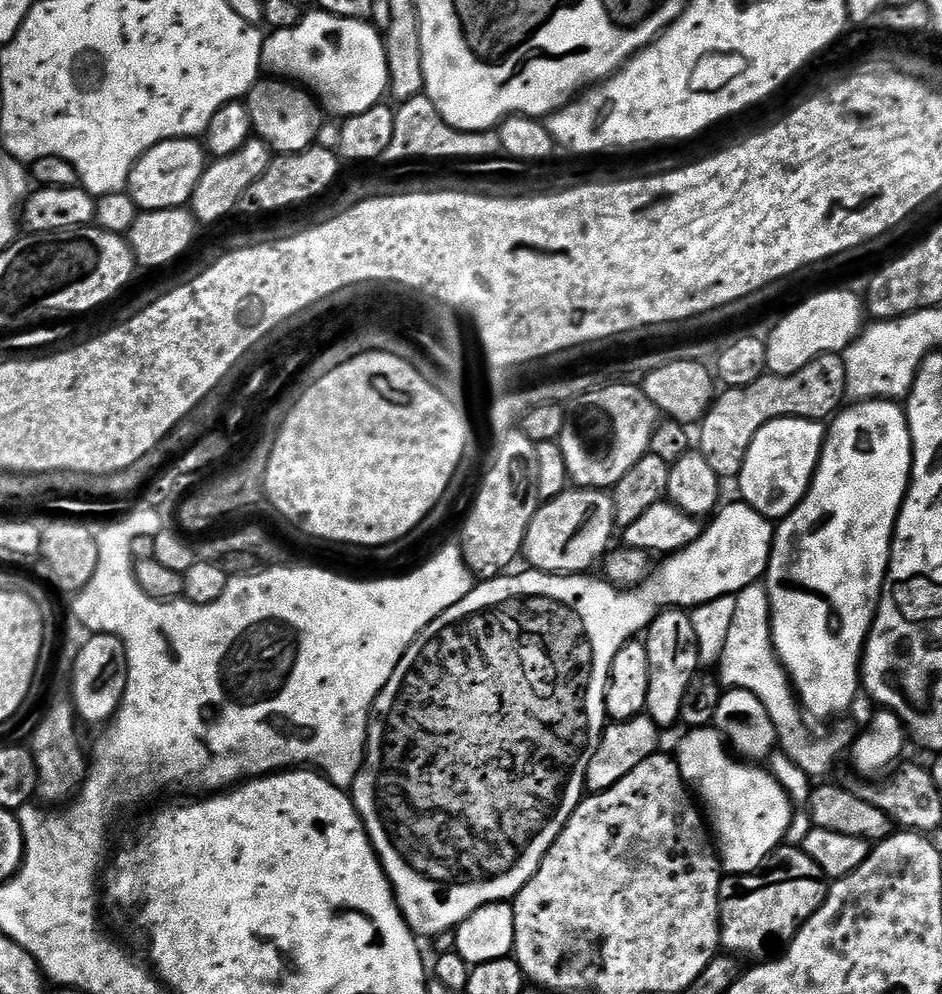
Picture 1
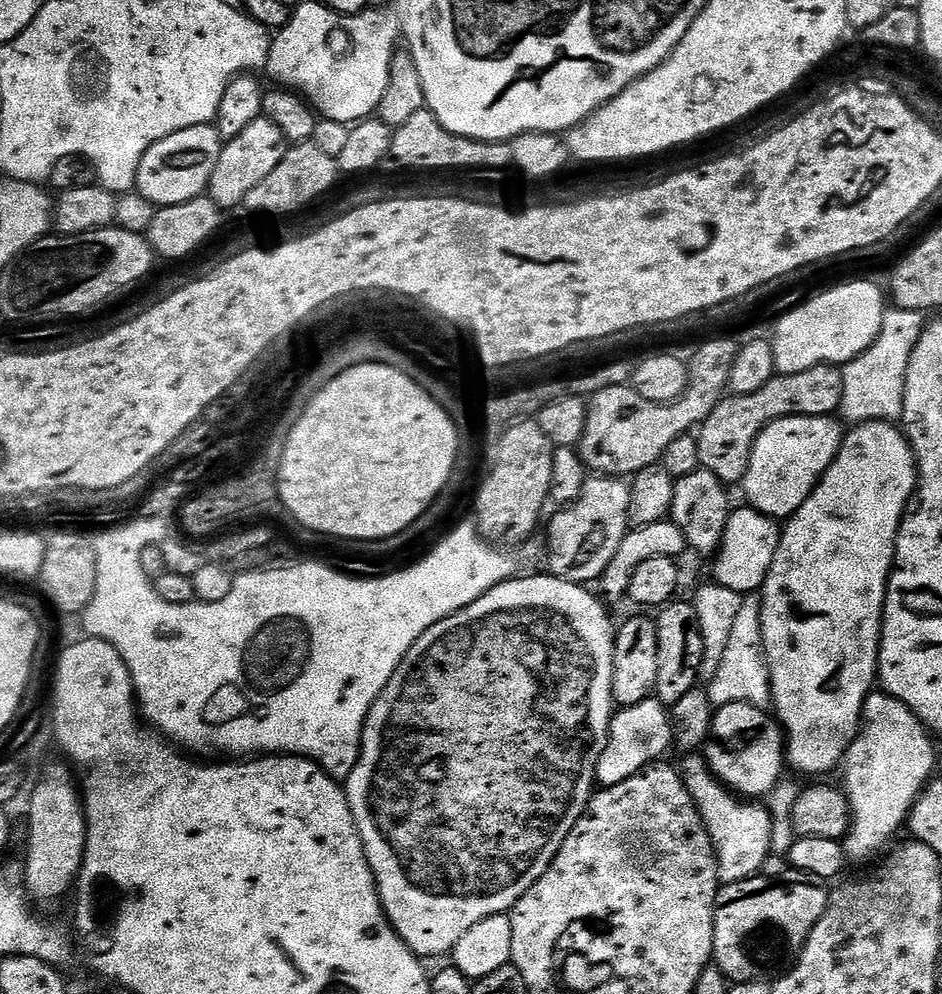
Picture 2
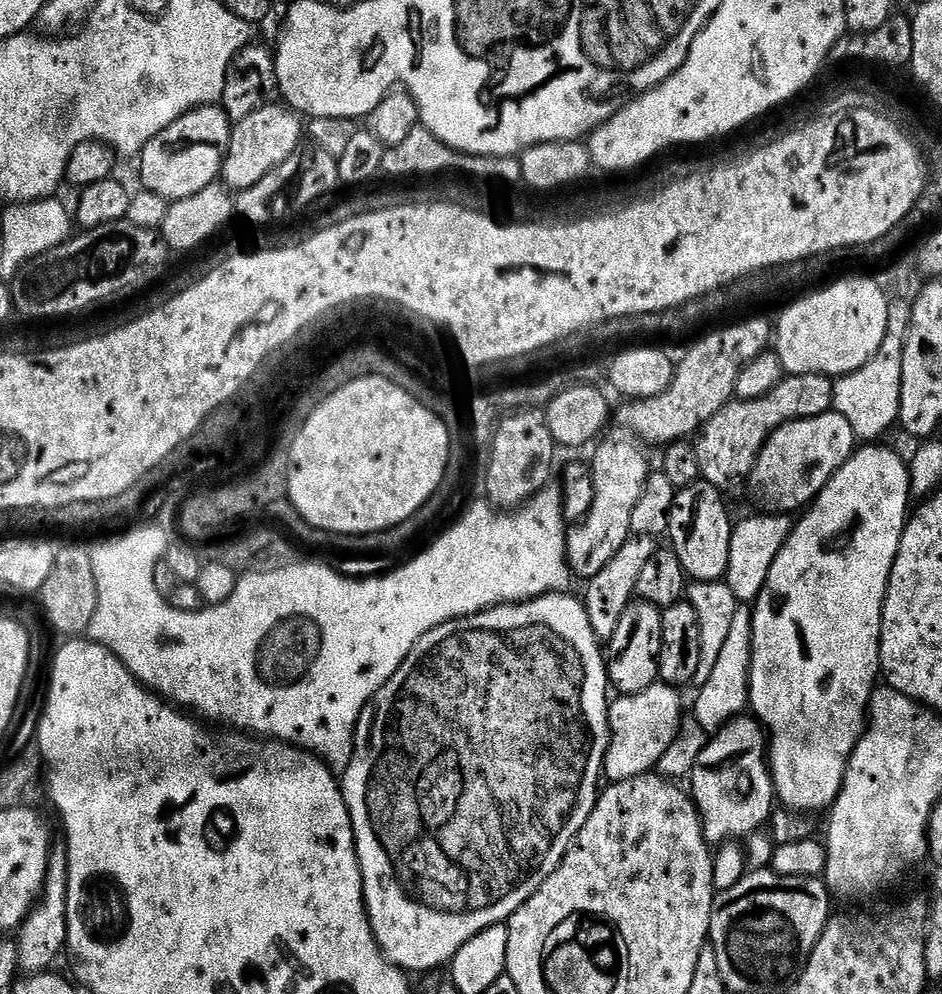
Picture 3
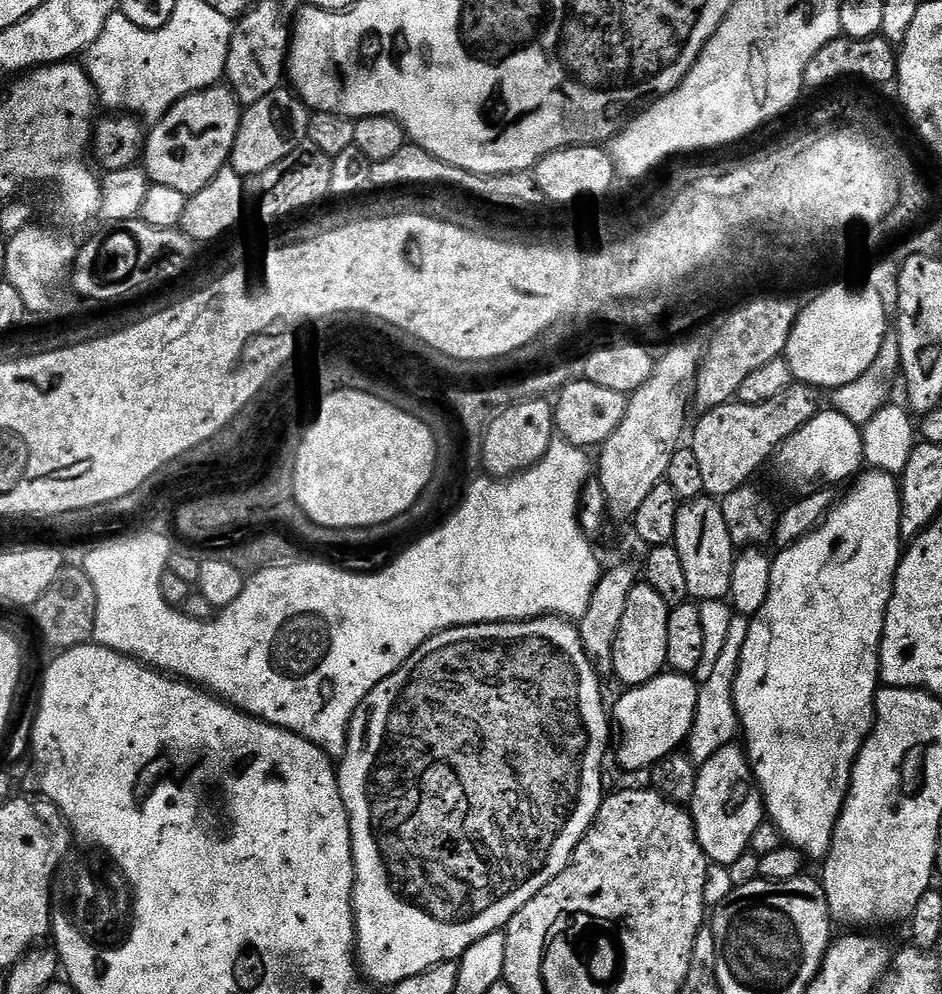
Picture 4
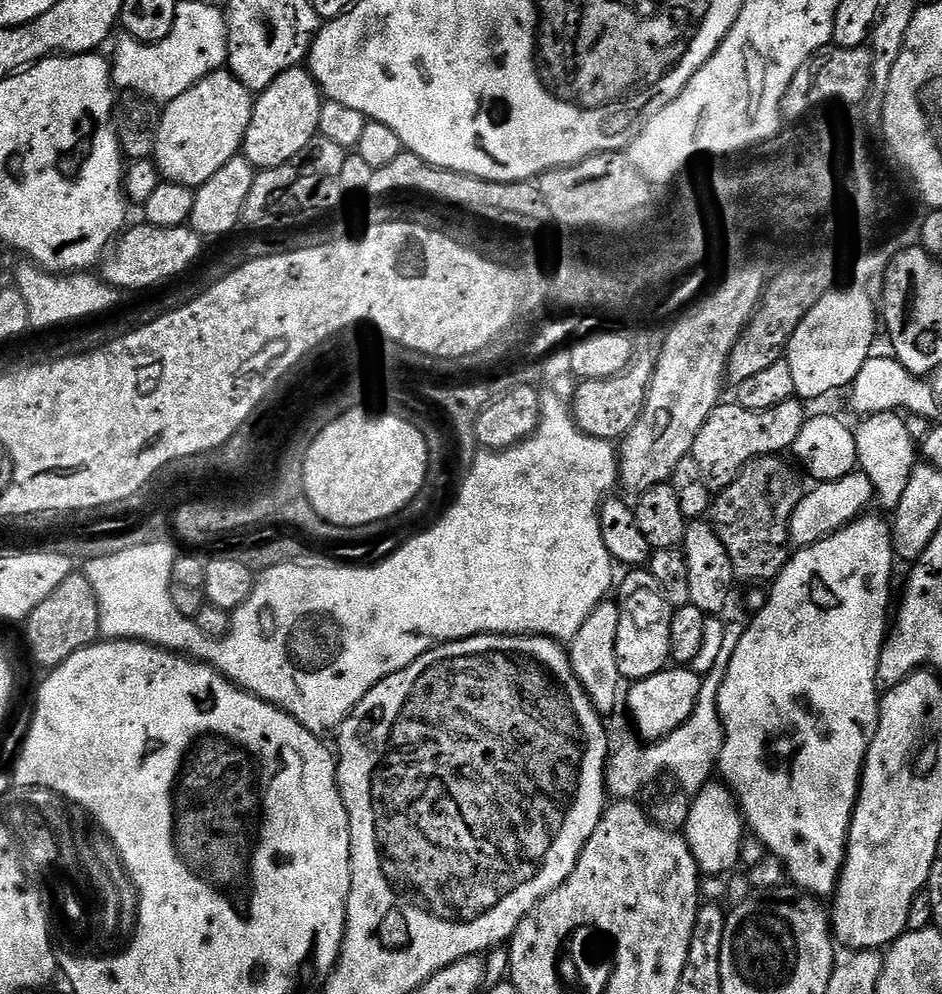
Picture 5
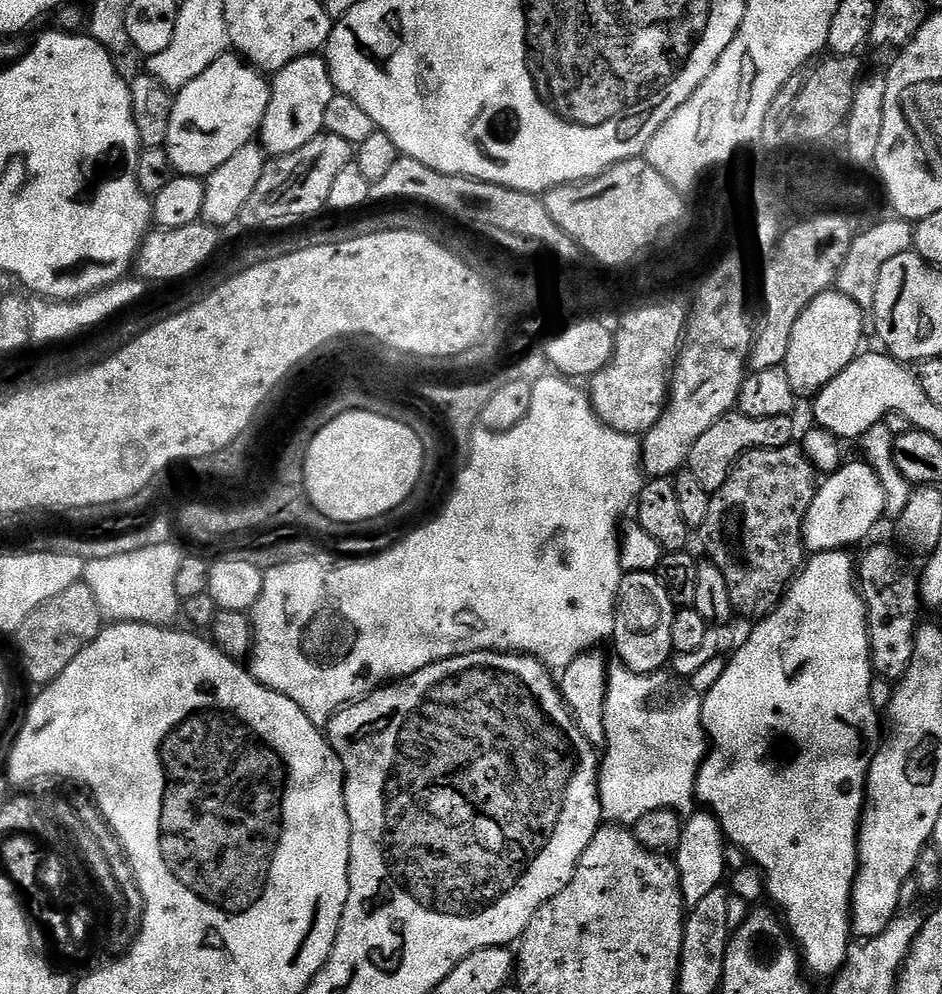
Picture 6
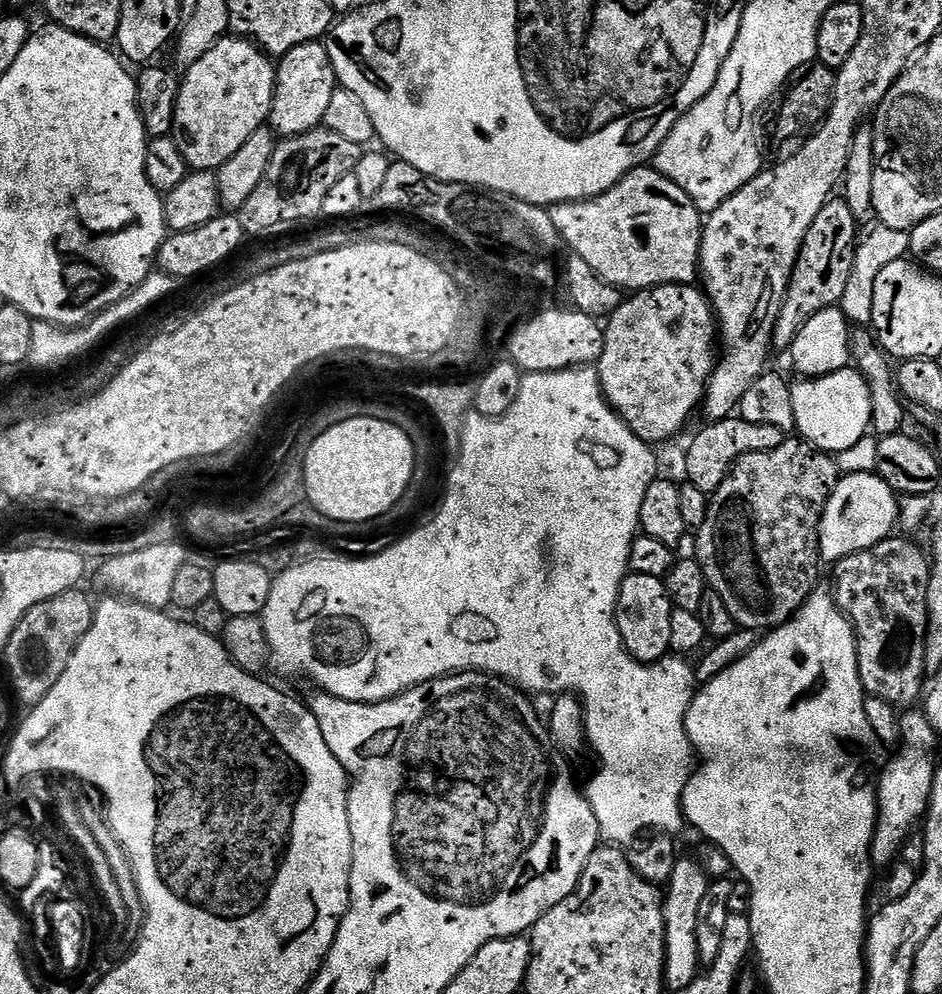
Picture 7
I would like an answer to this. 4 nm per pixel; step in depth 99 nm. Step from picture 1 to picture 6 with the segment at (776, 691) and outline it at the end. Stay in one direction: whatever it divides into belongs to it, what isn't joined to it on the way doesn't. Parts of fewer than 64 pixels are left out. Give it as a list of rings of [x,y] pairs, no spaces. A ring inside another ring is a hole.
[[[612,666],[608,670],[604,714],[604,744],[608,753],[603,753],[600,770],[600,810],[617,826],[635,826],[642,814],[659,808],[671,808],[684,818],[698,808],[696,779],[706,755],[706,737],[700,725],[701,697],[691,694],[678,697],[673,704],[655,704],[652,701],[654,681],[652,676],[643,676],[623,666]]]

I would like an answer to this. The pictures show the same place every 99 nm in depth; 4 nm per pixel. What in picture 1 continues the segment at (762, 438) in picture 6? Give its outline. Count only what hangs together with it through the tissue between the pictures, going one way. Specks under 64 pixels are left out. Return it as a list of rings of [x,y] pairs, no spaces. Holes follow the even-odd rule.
[[[835,352],[814,358],[802,366],[802,370],[789,376],[765,374],[758,378],[758,382],[750,382],[750,386],[724,388],[713,399],[711,408],[698,425],[698,450],[702,458],[706,458],[706,463],[714,469],[714,474],[721,478],[739,477],[742,462],[746,462],[746,450],[750,450],[754,434],[758,434],[766,422],[774,422],[778,418],[827,421],[841,411],[846,400],[845,390],[844,357]]]

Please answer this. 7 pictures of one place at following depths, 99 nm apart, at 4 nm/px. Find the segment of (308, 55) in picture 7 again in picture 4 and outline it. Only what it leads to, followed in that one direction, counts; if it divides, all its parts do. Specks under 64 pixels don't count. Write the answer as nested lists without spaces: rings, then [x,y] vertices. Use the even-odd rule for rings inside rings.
[[[291,87],[274,89],[266,98],[247,105],[243,109],[238,134],[230,157],[230,166],[239,176],[257,176],[270,166],[282,162],[296,148],[301,147],[308,138],[308,118],[310,109]]]

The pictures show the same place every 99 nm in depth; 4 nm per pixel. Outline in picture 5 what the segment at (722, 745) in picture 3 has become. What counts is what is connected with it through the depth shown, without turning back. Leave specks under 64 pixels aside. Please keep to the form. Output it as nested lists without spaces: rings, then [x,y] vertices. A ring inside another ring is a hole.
[[[710,782],[691,797],[690,818],[686,818],[682,835],[690,846],[694,862],[705,877],[731,873],[740,863],[740,843],[746,835],[744,816],[736,796],[723,782]]]

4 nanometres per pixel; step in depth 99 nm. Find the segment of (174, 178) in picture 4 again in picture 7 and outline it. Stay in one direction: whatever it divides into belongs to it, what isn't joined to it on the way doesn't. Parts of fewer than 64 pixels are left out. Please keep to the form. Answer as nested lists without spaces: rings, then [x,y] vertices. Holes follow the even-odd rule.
[[[231,34],[218,41],[194,66],[183,73],[180,81],[180,93],[176,103],[176,127],[174,139],[178,142],[178,150],[182,150],[182,158],[186,158],[189,169],[197,172],[210,172],[223,166],[226,158],[232,157],[254,134],[254,130],[268,124],[268,115],[272,109],[272,95],[276,89],[276,69],[273,61],[252,43]]]

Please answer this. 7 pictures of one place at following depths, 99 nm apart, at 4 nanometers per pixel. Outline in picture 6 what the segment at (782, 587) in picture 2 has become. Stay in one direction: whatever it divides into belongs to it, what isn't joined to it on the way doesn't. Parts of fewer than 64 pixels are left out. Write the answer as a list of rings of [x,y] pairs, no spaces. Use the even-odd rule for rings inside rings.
[[[847,551],[818,552],[796,573],[795,580],[788,585],[784,599],[767,616],[757,619],[752,633],[744,640],[744,645],[725,663],[722,678],[714,682],[710,691],[703,693],[700,706],[700,725],[710,747],[696,779],[696,799],[707,811],[715,816],[731,843],[743,850],[747,859],[764,873],[766,896],[777,904],[801,957],[802,964],[809,973],[816,976],[835,977],[843,968],[848,957],[848,946],[854,939],[852,930],[852,887],[858,871],[856,842],[860,834],[860,817],[864,814],[868,771],[876,750],[882,743],[882,716],[876,713],[872,701],[872,651],[868,641],[868,611],[858,591],[858,572],[854,560]]]

